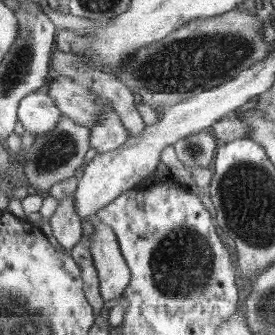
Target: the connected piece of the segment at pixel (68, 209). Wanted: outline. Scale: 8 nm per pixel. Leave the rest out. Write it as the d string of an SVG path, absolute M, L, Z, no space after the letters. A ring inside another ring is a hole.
M72 194L62 200L51 216L52 234L66 252L72 252L84 237L83 222L76 211L75 195Z

